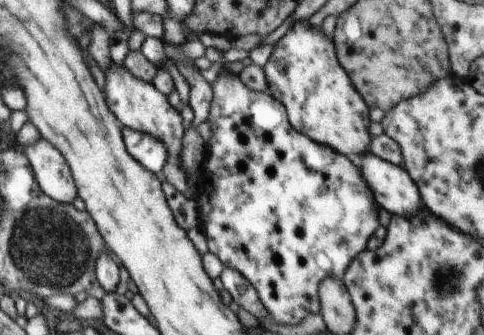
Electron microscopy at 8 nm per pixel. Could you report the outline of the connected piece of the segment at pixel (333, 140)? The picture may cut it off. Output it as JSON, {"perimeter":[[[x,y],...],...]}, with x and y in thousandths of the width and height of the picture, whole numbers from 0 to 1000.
{"perimeter":[[[640,63],[612,66],[605,84],[576,116],[574,134],[543,203],[558,281],[585,307],[599,373],[612,391],[731,478],[764,457],[762,433],[773,415],[762,394],[764,319],[731,260],[705,188],[698,188],[688,119],[671,107],[661,81],[645,81]]]}

